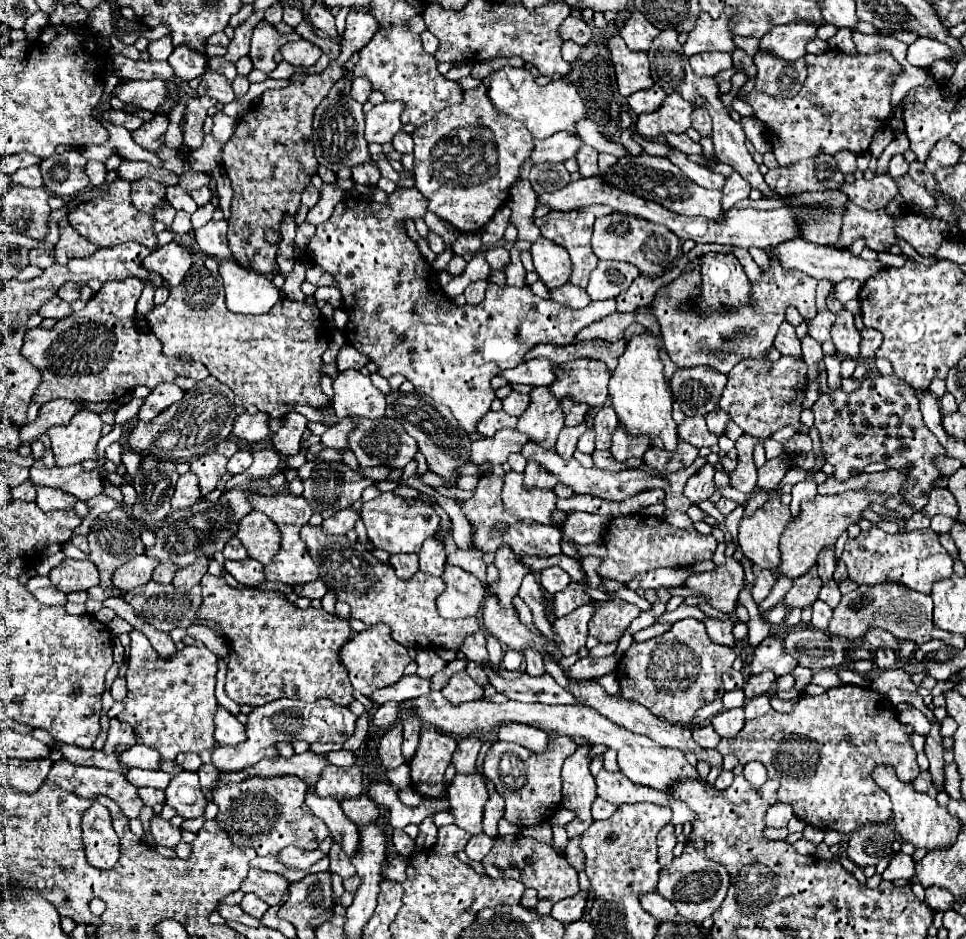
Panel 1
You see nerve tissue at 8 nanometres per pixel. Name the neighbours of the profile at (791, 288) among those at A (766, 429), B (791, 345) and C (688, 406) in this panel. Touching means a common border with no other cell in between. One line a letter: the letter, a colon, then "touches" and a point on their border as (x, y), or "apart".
A: touches (741, 360)
B: touches (776, 332)
C: touches (697, 366)

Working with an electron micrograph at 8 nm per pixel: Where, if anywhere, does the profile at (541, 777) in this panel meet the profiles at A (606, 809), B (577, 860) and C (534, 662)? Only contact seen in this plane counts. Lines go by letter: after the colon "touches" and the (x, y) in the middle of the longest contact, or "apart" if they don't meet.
A: apart
B: apart
C: apart

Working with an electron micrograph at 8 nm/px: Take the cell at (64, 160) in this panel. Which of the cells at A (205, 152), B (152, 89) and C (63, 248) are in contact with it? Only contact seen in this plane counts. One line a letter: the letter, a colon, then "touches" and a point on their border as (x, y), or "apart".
A: apart
B: apart
C: apart

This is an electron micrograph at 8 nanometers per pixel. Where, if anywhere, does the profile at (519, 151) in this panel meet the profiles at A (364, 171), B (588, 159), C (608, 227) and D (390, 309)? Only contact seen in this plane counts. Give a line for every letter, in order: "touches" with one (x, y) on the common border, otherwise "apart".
A: apart
B: apart
C: apart
D: touches (423, 195)

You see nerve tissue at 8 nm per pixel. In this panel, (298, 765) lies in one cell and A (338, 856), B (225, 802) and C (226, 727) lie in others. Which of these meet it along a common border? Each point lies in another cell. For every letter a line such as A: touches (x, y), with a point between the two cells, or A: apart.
A: apart
B: touches (266, 777)
C: apart

